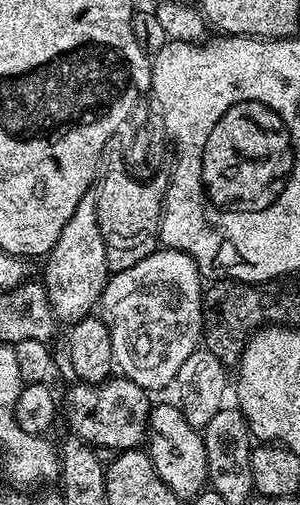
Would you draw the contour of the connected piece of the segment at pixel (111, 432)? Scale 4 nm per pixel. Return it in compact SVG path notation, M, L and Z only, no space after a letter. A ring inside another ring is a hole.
M109 378L102 384L87 384L82 382L74 383L75 386L63 396L63 420L69 423L68 431L77 436L83 443L96 447L111 447L118 450L133 450L137 444L146 439L149 426L149 414L151 411L150 393L141 389L131 380L124 378Z

